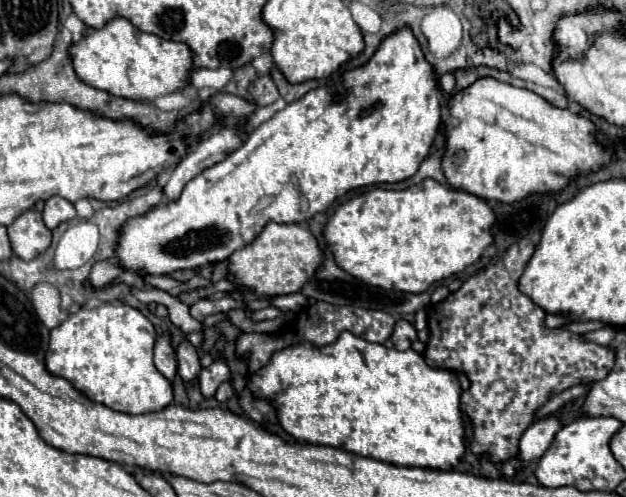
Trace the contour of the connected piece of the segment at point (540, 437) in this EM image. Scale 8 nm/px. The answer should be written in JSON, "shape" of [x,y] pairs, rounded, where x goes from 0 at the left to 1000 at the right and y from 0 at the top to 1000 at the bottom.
{"shape":[[[869,839],[869,843],[859,843],[850,859],[843,859],[831,883],[831,911],[827,920],[815,924],[812,932],[805,932],[799,940],[799,952],[802,960],[818,960],[824,952],[827,940],[859,924],[869,915],[869,907],[879,899],[885,875],[898,863],[895,855],[895,843],[891,839]]]}

